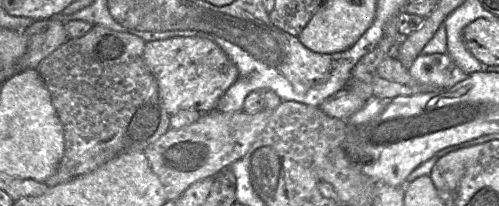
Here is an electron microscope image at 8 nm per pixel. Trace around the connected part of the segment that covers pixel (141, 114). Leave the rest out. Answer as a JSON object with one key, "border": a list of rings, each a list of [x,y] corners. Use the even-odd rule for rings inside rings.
{"border":[[[94,25],[83,37],[69,38],[40,62],[36,70],[50,93],[64,129],[64,154],[54,175],[64,173],[74,178],[90,173],[122,154],[144,152],[171,128],[170,115],[159,98],[157,81],[144,61],[145,44],[136,35]]]}

